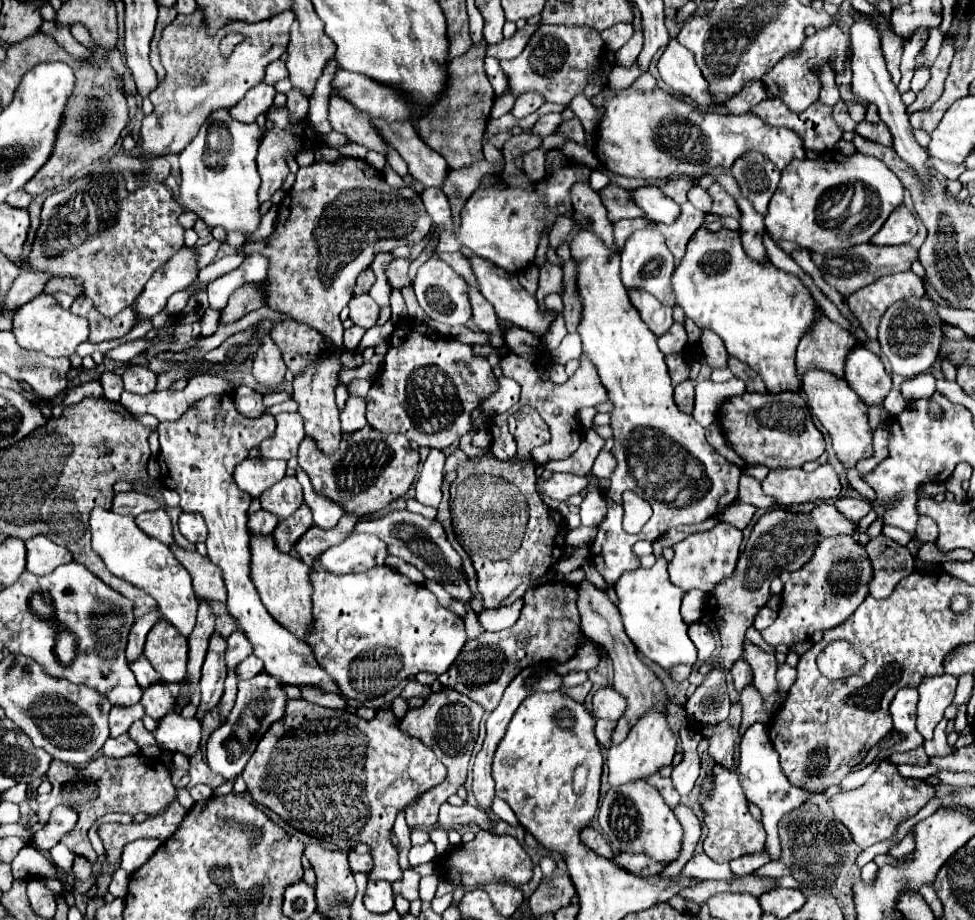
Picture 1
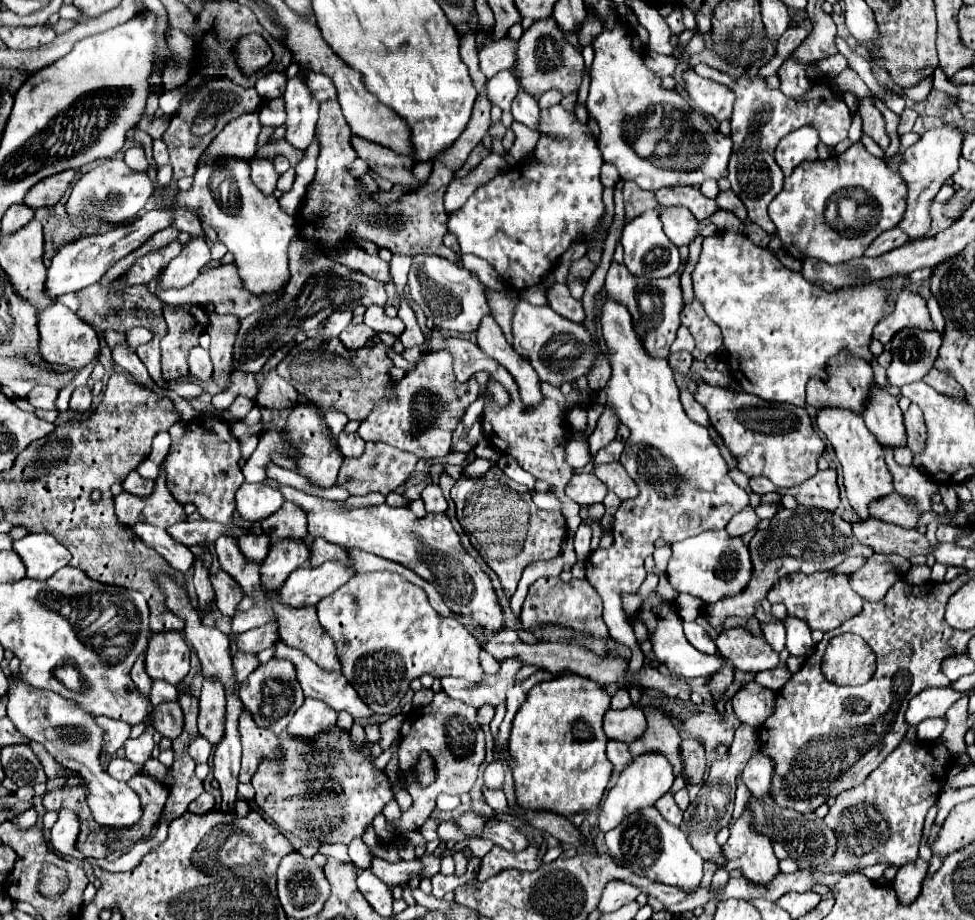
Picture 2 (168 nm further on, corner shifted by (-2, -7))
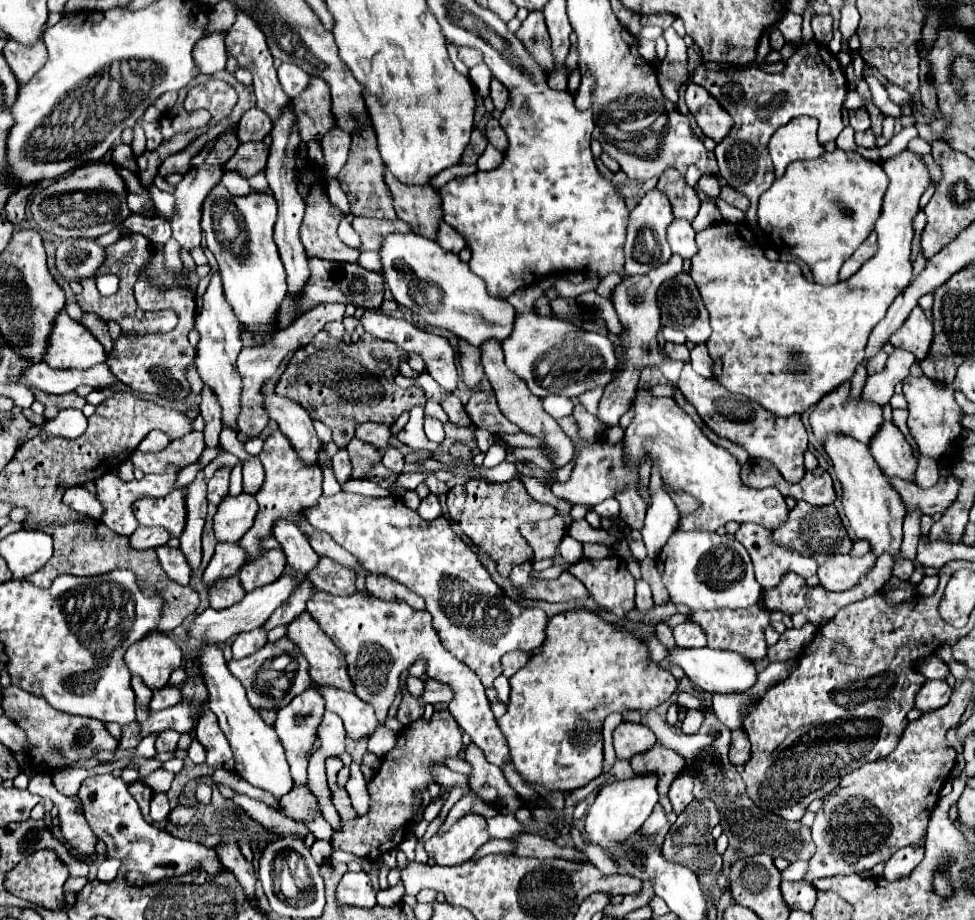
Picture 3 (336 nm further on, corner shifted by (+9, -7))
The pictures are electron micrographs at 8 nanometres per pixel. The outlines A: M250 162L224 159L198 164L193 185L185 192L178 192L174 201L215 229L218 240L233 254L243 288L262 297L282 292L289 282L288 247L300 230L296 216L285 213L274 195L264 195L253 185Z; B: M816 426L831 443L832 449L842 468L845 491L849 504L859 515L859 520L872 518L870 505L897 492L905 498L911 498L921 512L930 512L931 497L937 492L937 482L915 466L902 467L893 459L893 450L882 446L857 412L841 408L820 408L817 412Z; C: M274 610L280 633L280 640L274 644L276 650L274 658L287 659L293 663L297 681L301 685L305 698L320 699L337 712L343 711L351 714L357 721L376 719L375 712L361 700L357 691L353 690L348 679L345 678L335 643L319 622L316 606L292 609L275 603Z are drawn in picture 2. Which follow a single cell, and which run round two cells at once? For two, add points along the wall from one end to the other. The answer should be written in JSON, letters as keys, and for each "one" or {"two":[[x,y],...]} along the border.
{"A":"one","B":{"two":[[883,446],[884,461],[892,475],[894,491]]},"C":{"two":[[280,640],[289,646],[302,650],[322,668],[341,672]]}}

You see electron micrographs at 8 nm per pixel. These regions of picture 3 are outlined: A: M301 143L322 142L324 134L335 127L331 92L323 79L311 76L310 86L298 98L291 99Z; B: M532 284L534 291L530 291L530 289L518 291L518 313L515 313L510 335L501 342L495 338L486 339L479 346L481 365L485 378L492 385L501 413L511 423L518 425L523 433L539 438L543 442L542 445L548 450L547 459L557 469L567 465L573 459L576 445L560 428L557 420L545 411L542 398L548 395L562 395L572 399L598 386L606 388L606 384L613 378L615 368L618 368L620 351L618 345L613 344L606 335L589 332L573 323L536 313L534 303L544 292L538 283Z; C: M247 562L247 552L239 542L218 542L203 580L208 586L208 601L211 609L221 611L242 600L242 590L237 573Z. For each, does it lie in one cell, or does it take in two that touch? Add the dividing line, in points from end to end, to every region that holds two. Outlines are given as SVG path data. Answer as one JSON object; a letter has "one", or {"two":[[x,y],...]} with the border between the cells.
{"A":"one","B":{"two":[[501,342],[500,348],[505,364],[526,383],[527,388],[531,392],[541,398]]},"C":{"two":[[236,575],[218,578],[208,587]]}}

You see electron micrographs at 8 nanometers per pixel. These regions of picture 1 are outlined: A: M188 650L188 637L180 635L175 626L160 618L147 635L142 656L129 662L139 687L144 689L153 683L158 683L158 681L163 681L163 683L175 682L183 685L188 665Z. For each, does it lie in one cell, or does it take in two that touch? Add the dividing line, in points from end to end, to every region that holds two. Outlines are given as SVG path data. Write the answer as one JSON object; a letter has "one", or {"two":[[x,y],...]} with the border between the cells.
{"A":{"two":[[142,655],[158,673],[160,680]]}}

